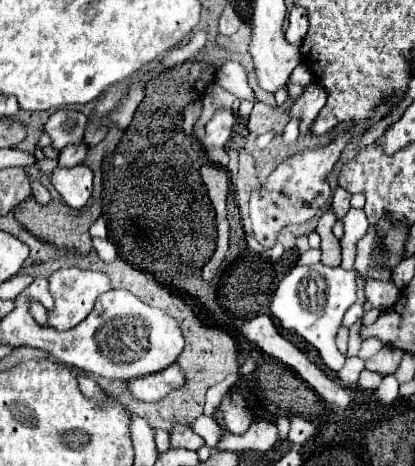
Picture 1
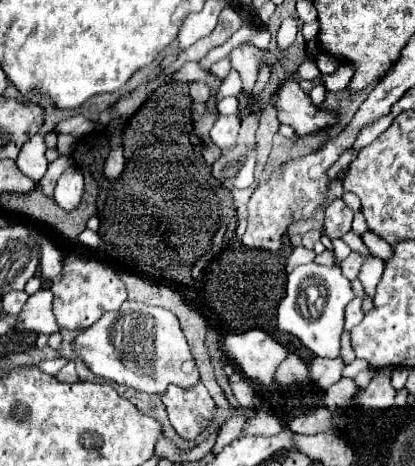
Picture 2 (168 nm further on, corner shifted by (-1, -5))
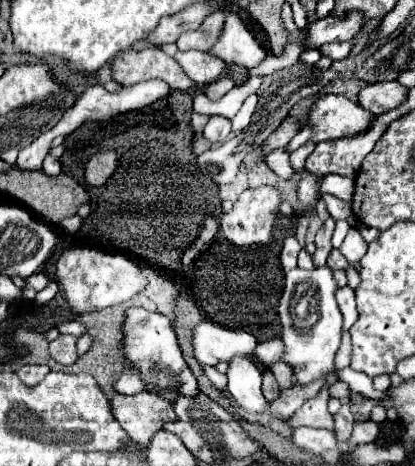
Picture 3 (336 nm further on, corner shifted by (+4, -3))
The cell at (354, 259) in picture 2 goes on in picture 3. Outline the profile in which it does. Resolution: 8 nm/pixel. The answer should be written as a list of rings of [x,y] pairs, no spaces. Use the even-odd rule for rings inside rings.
[[[332,250],[332,252],[330,252],[330,258],[328,258],[328,266],[330,266],[332,270],[336,270],[336,268],[340,268],[340,270],[348,270],[350,262],[340,254],[340,250]]]

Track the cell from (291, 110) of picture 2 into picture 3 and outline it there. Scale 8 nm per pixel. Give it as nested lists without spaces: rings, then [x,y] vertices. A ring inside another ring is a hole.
[[[338,94],[320,96],[312,104],[304,126],[300,126],[298,134],[290,140],[288,151],[292,153],[310,140],[322,142],[358,134],[364,128],[368,128],[372,120],[374,120],[372,114],[366,114],[366,110],[362,110],[356,102],[350,102],[346,96]]]

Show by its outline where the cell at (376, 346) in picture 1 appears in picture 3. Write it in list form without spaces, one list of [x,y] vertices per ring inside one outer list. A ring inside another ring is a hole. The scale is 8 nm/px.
[[[330,372],[328,374],[328,384],[322,386],[322,390],[314,398],[306,400],[296,410],[296,414],[290,420],[286,420],[286,426],[290,426],[290,428],[312,426],[312,428],[326,428],[326,430],[334,432],[334,420],[332,420],[332,414],[328,412],[328,398],[330,398],[328,390],[338,378],[340,378],[338,372]]]

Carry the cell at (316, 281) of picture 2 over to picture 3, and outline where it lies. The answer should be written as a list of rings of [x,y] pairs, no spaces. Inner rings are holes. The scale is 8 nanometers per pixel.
[[[328,266],[302,270],[294,268],[284,274],[284,290],[278,304],[278,316],[282,324],[282,342],[286,344],[284,362],[296,372],[296,384],[308,384],[324,372],[334,370],[334,354],[342,336],[342,314],[336,302],[338,282]]]

